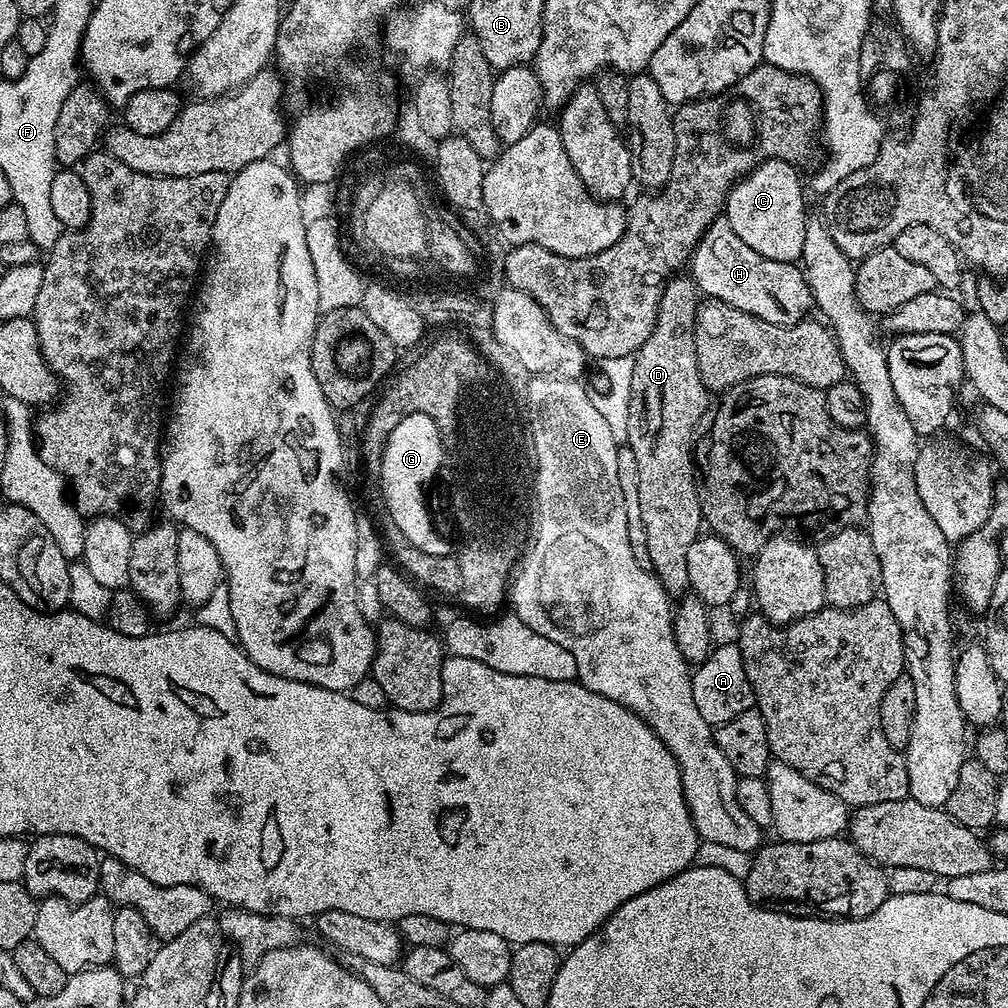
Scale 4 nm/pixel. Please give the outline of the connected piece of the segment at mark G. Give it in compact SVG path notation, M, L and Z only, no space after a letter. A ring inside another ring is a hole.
M410 414L398 422L398 426L390 431L385 443L384 453L378 469L378 485L384 495L386 508L394 519L398 530L406 534L406 542L410 546L418 546L425 554L449 555L448 540L436 529L432 516L428 513L429 501L420 493L424 483L437 479L437 472L443 460L442 438L439 437L438 426L434 418L426 414Z

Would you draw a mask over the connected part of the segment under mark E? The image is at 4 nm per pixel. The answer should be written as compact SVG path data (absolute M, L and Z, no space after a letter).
M533 375L529 382L528 389L522 396L524 408L528 411L528 432L532 435L532 448L536 451L534 467L540 471L540 516L534 522L539 527L539 540L533 548L532 556L522 562L522 575L519 584L510 584L511 611L530 630L534 630L543 637L550 638L552 642L558 642L558 646L566 646L570 654L574 654L576 663L576 680L585 684L594 694L602 694L622 706L626 706L635 716L642 717L652 727L654 734L662 738L662 742L674 754L674 758L680 764L680 777L684 787L684 797L688 803L688 813L696 827L696 833L700 835L701 841L718 842L719 845L730 846L731 849L742 850L752 854L761 847L762 829L754 822L750 822L746 810L738 806L738 794L736 793L737 775L734 766L726 762L726 754L718 750L716 733L713 725L698 714L698 706L694 706L694 694L692 693L692 672L690 664L679 650L678 642L675 640L673 628L674 604L668 592L660 585L659 580L649 569L638 566L638 558L634 558L634 550L630 550L630 534L626 530L626 506L622 502L622 486L618 486L618 454L616 449L618 442L610 430L610 425L603 420L602 414L590 398L587 387L580 380L567 380L561 376L538 376Z

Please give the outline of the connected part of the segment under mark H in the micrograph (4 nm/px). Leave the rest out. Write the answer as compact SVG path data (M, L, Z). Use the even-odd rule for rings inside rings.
M724 218L715 220L696 243L690 257L690 275L705 297L738 306L738 310L746 310L766 322L791 326L814 308L805 273L795 263L774 262L750 250Z

